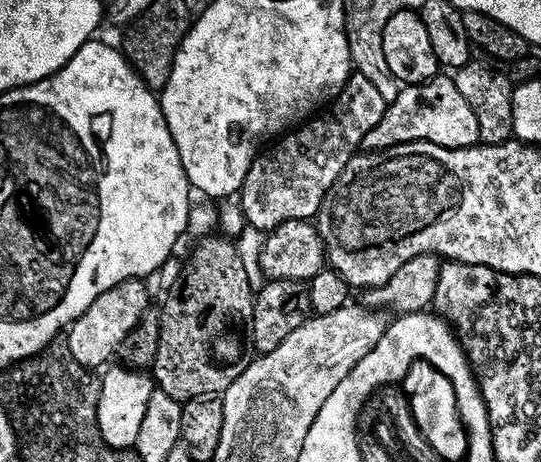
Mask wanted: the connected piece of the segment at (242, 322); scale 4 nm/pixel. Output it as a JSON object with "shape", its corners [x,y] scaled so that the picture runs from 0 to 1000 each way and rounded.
{"shape":[[[383,511],[360,532],[366,535],[338,571],[329,604],[316,615],[307,647],[296,660],[296,753],[288,753],[281,794],[290,842],[311,848],[318,866],[333,872],[416,853],[429,823],[436,823],[466,779],[466,749],[458,734],[473,628],[451,589],[434,526],[416,511]]]}

